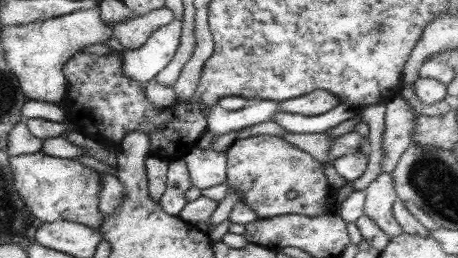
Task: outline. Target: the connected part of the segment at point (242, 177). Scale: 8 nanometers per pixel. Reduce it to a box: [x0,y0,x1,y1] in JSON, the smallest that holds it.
[225,137,334,218]

